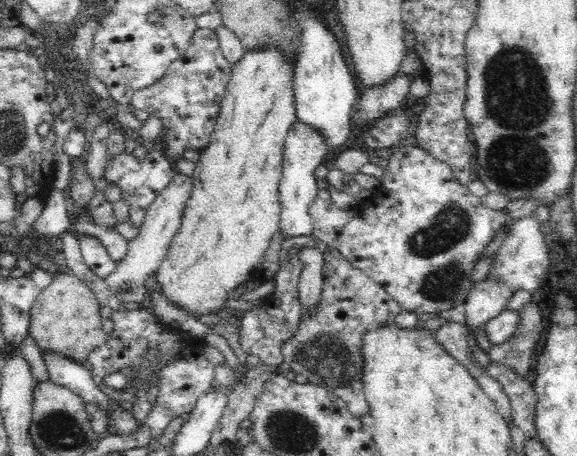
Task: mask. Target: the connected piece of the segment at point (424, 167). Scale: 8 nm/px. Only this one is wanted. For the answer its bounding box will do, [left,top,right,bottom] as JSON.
[309,143,539,313]

